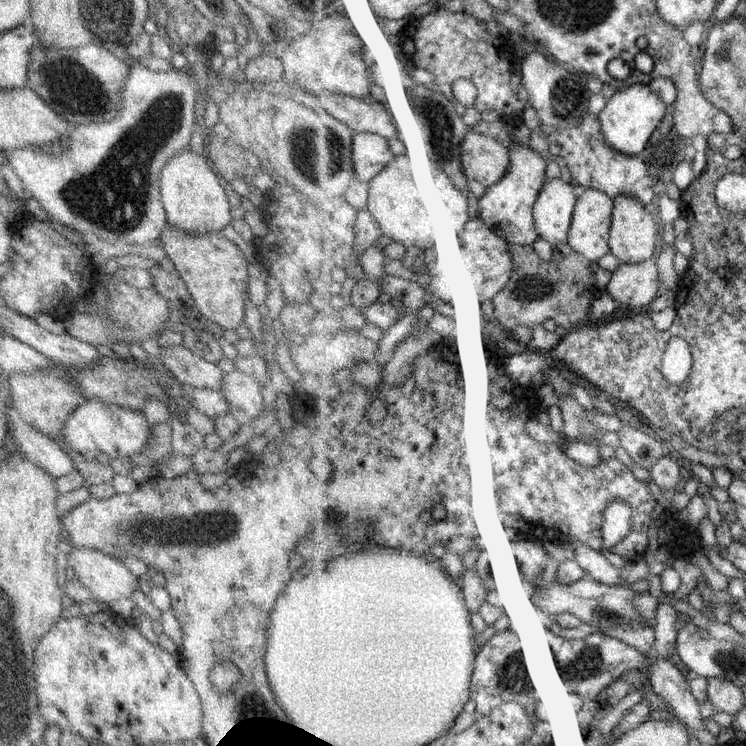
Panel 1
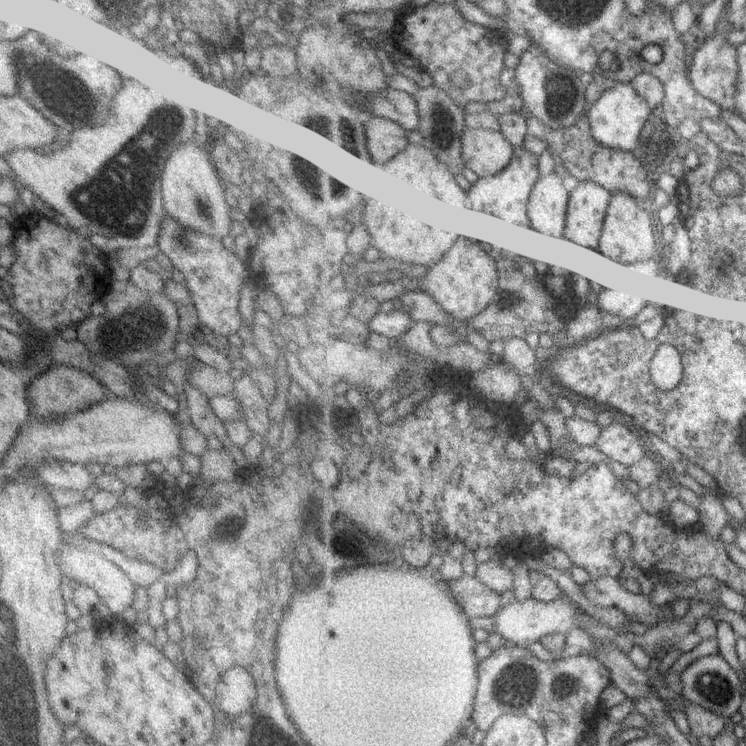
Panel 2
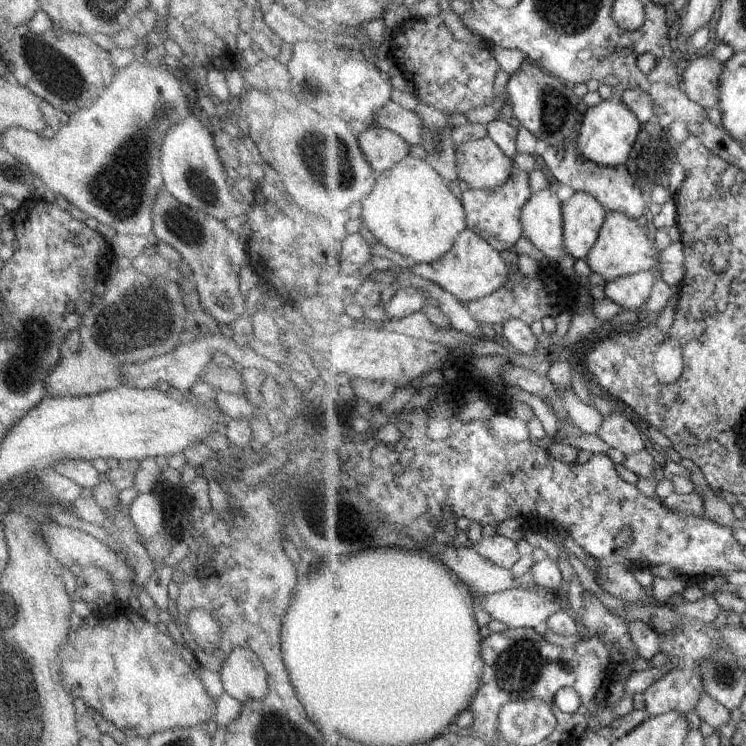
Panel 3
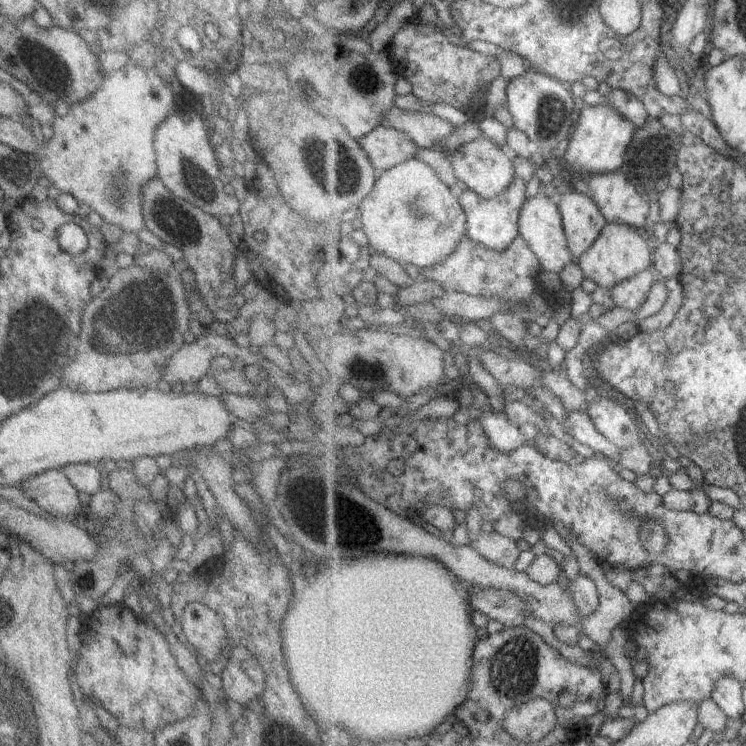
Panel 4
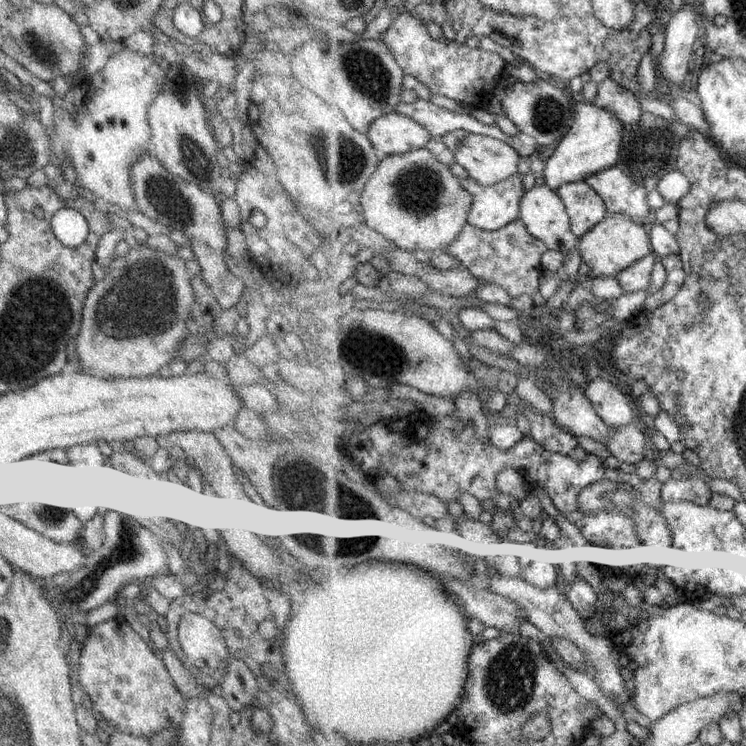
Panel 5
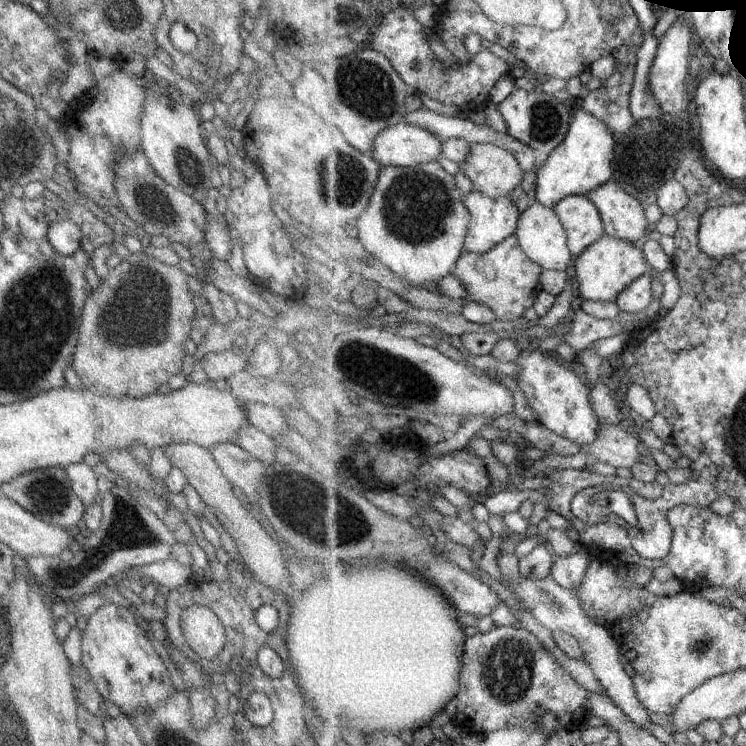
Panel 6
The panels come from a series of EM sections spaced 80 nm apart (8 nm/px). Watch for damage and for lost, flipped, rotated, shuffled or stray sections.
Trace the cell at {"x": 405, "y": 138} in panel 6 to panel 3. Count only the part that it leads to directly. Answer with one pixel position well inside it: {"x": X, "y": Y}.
{"x": 385, "y": 150}

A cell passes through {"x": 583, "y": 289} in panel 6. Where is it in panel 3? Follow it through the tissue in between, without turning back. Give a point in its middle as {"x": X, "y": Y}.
{"x": 624, "y": 250}

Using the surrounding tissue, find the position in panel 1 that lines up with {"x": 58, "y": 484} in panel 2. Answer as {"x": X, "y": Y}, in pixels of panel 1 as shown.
{"x": 53, "y": 476}

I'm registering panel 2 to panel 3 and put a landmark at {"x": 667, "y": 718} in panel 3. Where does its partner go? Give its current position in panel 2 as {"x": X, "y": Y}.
{"x": 660, "y": 736}

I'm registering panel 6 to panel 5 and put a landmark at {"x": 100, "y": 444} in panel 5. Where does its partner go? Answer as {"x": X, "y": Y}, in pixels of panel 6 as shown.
{"x": 98, "y": 462}

